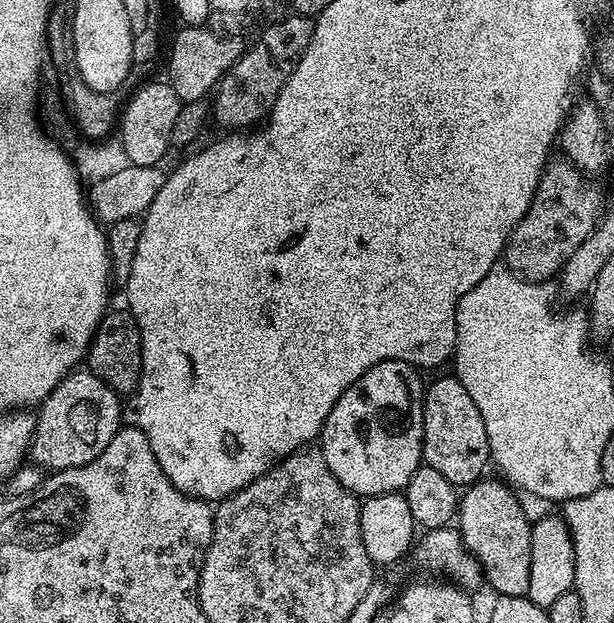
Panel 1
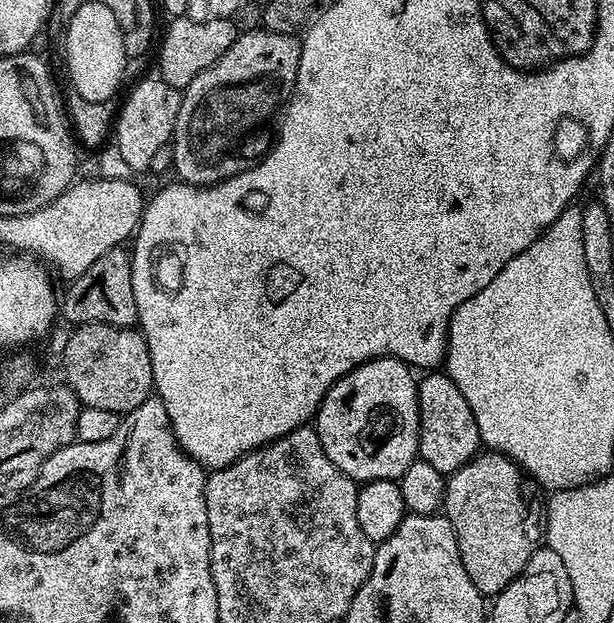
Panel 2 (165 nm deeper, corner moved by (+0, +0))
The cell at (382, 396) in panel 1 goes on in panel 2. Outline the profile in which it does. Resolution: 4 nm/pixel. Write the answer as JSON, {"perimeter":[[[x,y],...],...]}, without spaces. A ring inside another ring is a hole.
{"perimeter":[[[379,356],[376,360],[367,360],[347,372],[338,382],[330,386],[326,398],[322,398],[320,408],[314,417],[314,427],[326,450],[326,458],[342,470],[352,480],[367,482],[370,480],[399,481],[400,475],[416,459],[420,451],[420,407],[416,386],[417,377],[409,365],[392,356]]]}

